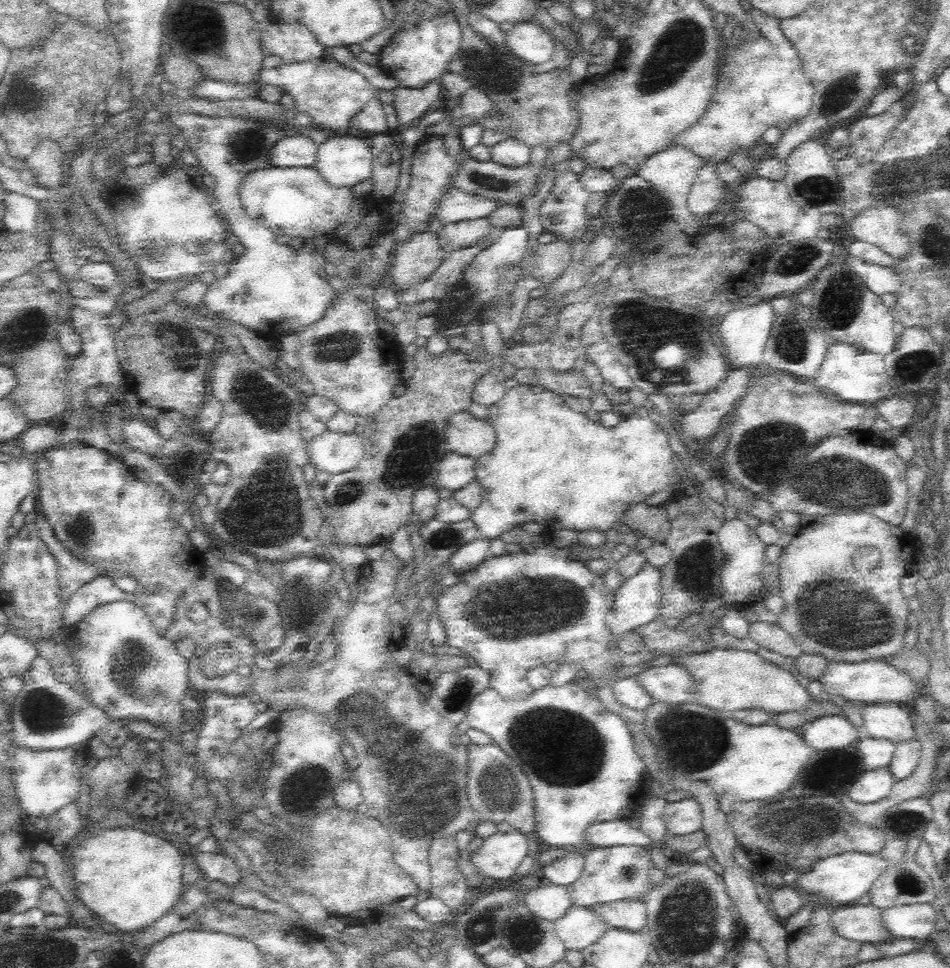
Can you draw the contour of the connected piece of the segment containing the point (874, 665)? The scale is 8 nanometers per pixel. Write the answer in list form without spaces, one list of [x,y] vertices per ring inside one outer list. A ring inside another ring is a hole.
[[[828,662],[824,674],[818,678],[824,684],[824,690],[836,696],[850,700],[850,704],[912,704],[924,690],[906,674],[892,668],[886,662]]]

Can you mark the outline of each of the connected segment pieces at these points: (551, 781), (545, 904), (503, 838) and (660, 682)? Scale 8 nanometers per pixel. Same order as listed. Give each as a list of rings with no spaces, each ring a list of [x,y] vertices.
[[[566,684],[564,688],[546,686],[522,700],[504,700],[494,688],[482,690],[468,708],[466,722],[470,728],[482,730],[496,742],[528,776],[534,790],[534,838],[548,846],[580,846],[586,842],[584,830],[592,822],[630,820],[640,808],[644,796],[646,764],[636,754],[634,738],[624,718],[606,712],[594,692],[582,684]]]
[[[556,884],[530,890],[524,898],[524,904],[532,916],[546,922],[556,922],[568,912],[568,908],[574,906],[566,886],[556,886]]]
[[[518,830],[496,832],[490,838],[480,840],[480,848],[470,856],[484,880],[508,880],[510,876],[516,876],[516,868],[528,856],[528,836]]]
[[[676,662],[668,666],[652,666],[634,676],[654,702],[682,704],[692,702],[692,676]]]

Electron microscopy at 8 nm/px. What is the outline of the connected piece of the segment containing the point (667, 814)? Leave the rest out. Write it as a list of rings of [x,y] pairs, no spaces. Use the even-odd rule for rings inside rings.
[[[686,798],[680,802],[668,802],[668,806],[662,810],[662,820],[666,822],[666,830],[684,836],[696,830],[702,830],[702,808],[698,800]]]

